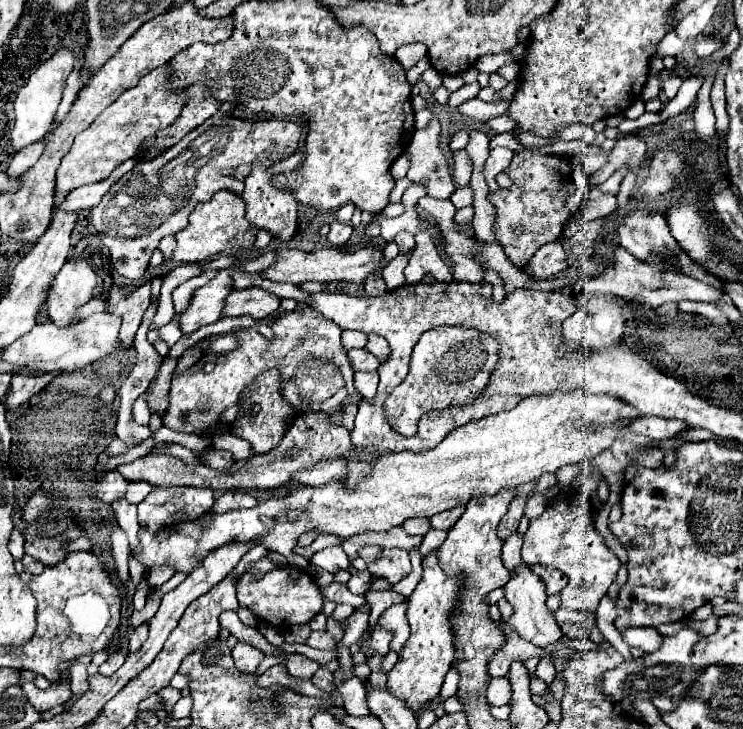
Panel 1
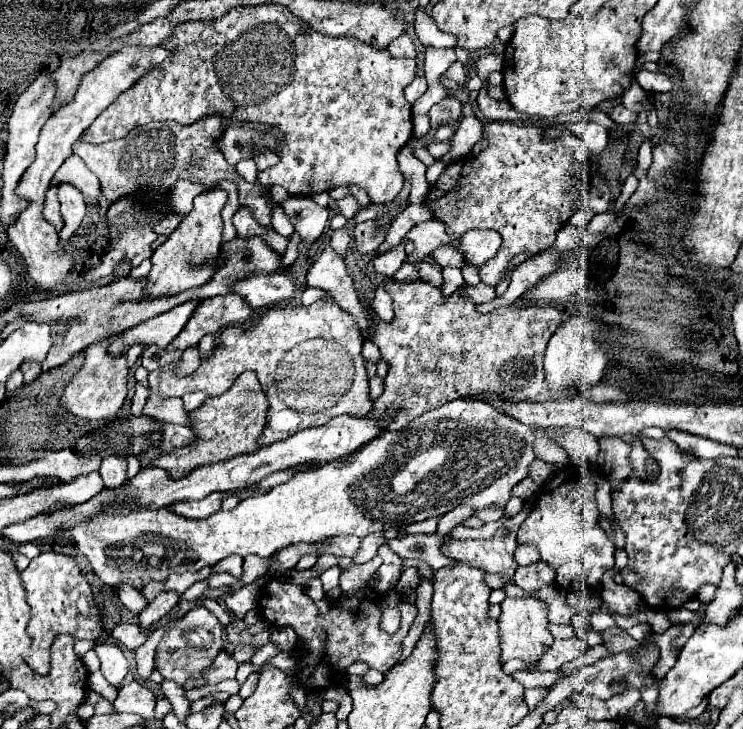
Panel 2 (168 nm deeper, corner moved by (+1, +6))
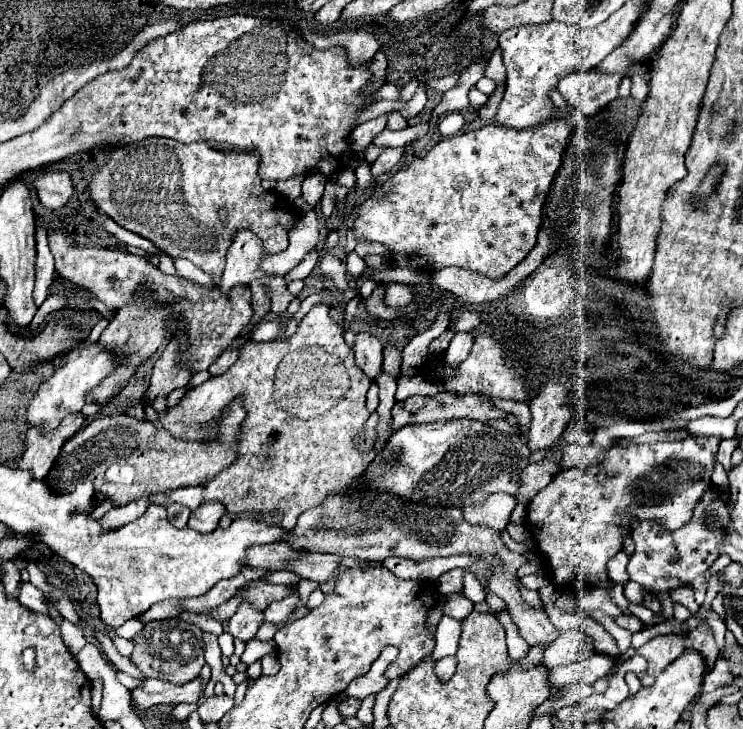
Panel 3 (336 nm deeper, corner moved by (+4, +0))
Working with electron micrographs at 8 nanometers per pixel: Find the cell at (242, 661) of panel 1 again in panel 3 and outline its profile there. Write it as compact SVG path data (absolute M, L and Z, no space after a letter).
M200 678L184 684L174 686L164 680L146 680L142 686L130 690L130 706L134 712L144 712L150 706L156 704L180 704L180 702L198 702L198 698L204 694L204 688L200 684Z

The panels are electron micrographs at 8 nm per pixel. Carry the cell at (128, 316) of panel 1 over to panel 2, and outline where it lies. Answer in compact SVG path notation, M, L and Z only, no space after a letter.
M119 334L107 336L101 342L95 342L85 350L87 360L83 368L79 370L75 380L65 388L61 396L61 402L69 414L87 418L87 420L111 420L117 416L127 396L127 372L129 372L127 352L121 354L121 358L111 358L111 354L107 354L107 342L111 342L111 338L117 338L117 336Z

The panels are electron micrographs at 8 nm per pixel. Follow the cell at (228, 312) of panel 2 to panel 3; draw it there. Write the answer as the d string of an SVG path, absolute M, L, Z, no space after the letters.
M170 340L164 354L154 364L150 388L146 392L146 402L148 404L154 404L156 396L166 398L172 390L184 388L188 384L190 372L186 368L182 368L180 364L176 364L178 362L178 352L176 350L178 350L178 344L174 344L174 340Z

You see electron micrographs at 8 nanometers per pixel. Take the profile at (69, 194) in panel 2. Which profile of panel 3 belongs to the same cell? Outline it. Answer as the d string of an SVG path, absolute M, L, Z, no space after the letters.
M40 170L40 174L34 178L32 184L36 188L38 200L50 210L62 208L72 194L72 182L68 172Z

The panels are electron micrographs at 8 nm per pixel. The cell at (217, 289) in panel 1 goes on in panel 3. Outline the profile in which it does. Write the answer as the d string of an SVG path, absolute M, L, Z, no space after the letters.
M98 344L84 348L84 346L76 346L66 358L64 364L48 378L40 384L40 388L34 392L28 408L26 408L26 422L30 428L38 428L40 434L44 436L48 430L56 428L62 418L66 418L68 414L80 412L84 406L84 396L88 390L92 390L96 384L100 384L100 380L104 380L104 376L108 376L108 372L112 372L112 358L108 356L108 352L104 352Z

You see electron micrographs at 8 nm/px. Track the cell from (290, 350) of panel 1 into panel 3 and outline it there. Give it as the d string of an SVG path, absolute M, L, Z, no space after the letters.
M316 304L310 308L294 336L282 342L246 342L240 358L228 368L226 374L214 376L202 386L186 392L176 408L168 408L166 416L158 414L158 420L168 432L172 432L172 436L176 436L176 440L206 442L218 436L218 430L208 426L220 418L236 398L240 398L242 408L246 408L246 417L236 438L238 458L224 468L222 474L216 474L210 482L202 484L206 500L224 502L228 514L232 516L244 512L260 516L280 512L280 520L276 520L276 524L290 532L296 524L296 518L304 510L322 504L330 492L342 492L348 488L354 476L366 470L366 464L368 460L374 460L376 450L364 454L352 444L352 438L362 432L362 426L370 416L366 410L366 392L370 388L370 380L364 376L364 372L360 372L360 368L356 368L352 350L346 346L342 332L342 326L338 326L330 316L330 306Z

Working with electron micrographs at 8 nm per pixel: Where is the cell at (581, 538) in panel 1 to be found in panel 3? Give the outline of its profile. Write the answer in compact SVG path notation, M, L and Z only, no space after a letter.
M688 436L676 442L654 442L654 444L630 444L626 448L608 448L604 458L588 468L570 468L558 472L552 482L536 494L528 504L528 524L532 528L536 546L544 556L552 582L570 590L578 582L596 584L606 580L606 562L624 548L624 540L630 534L632 520L656 520L664 530L678 530L692 518L694 506L710 486L714 472L714 454L722 438L716 436Z

